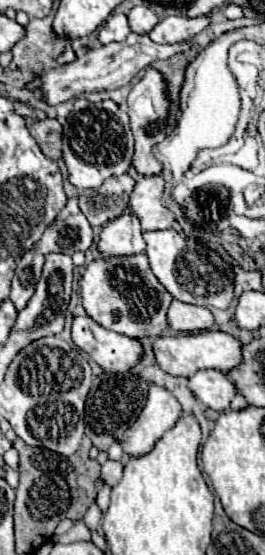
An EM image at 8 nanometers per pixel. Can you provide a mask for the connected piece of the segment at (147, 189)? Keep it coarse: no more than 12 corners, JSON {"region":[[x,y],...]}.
{"region":[[163,177],[137,179],[129,211],[141,231],[169,229],[173,213],[161,203]]}

